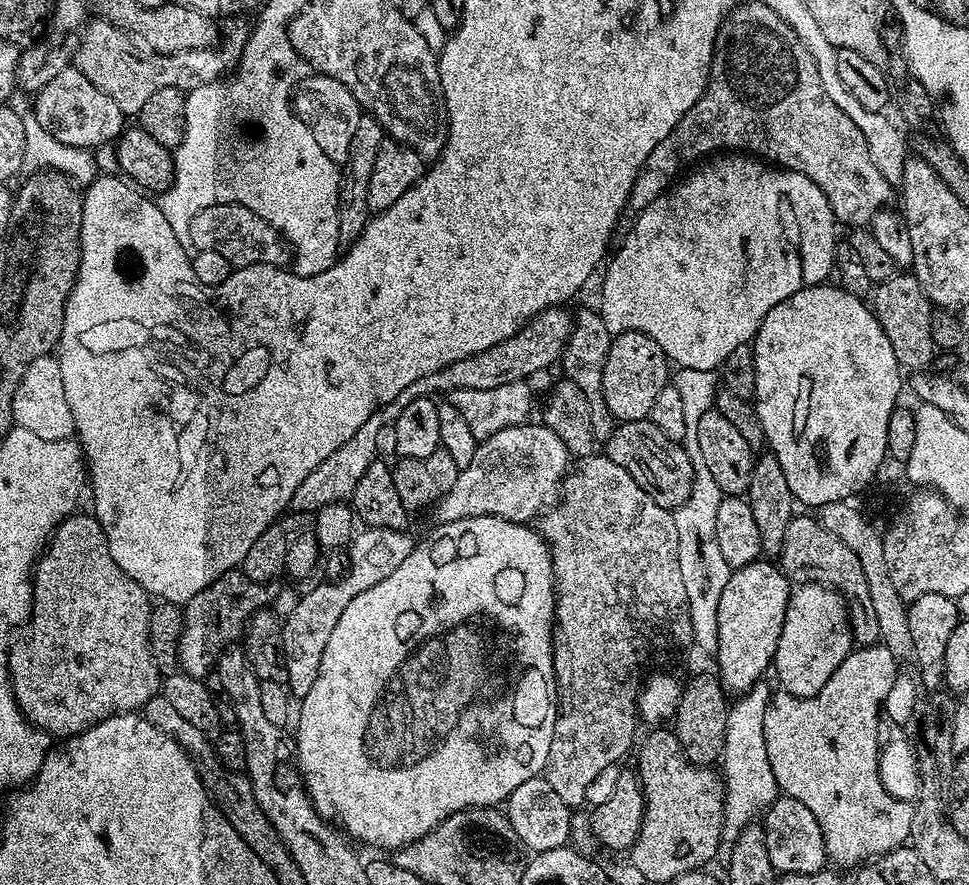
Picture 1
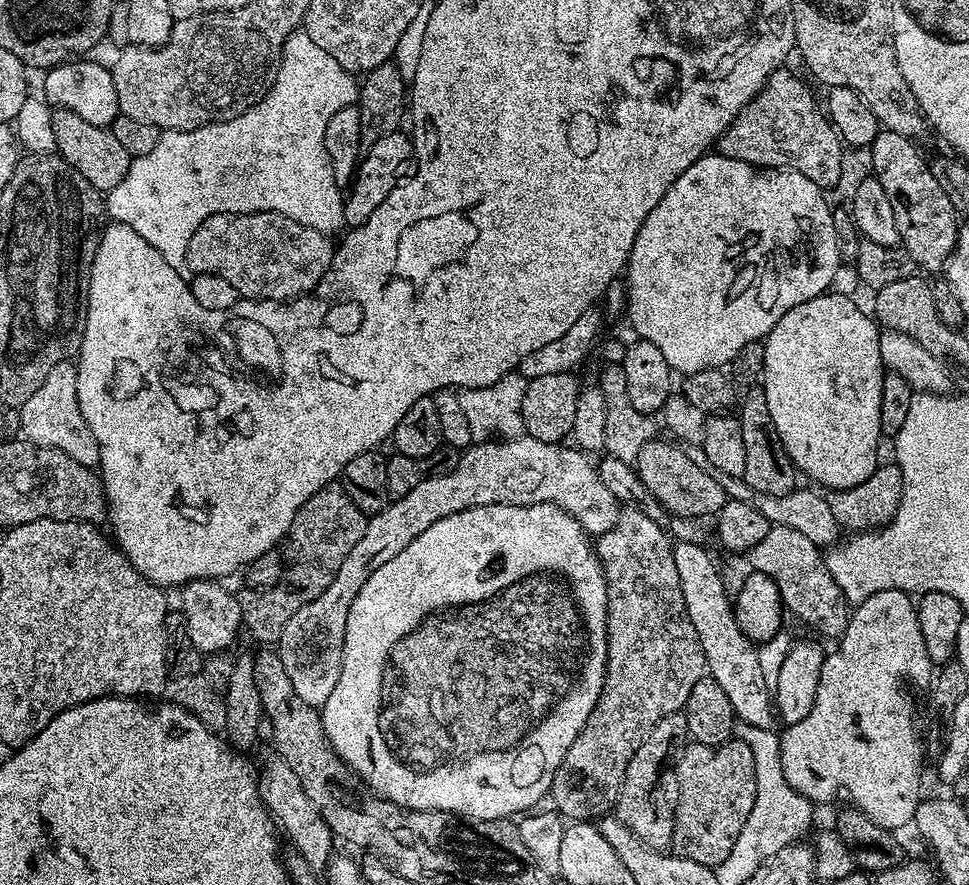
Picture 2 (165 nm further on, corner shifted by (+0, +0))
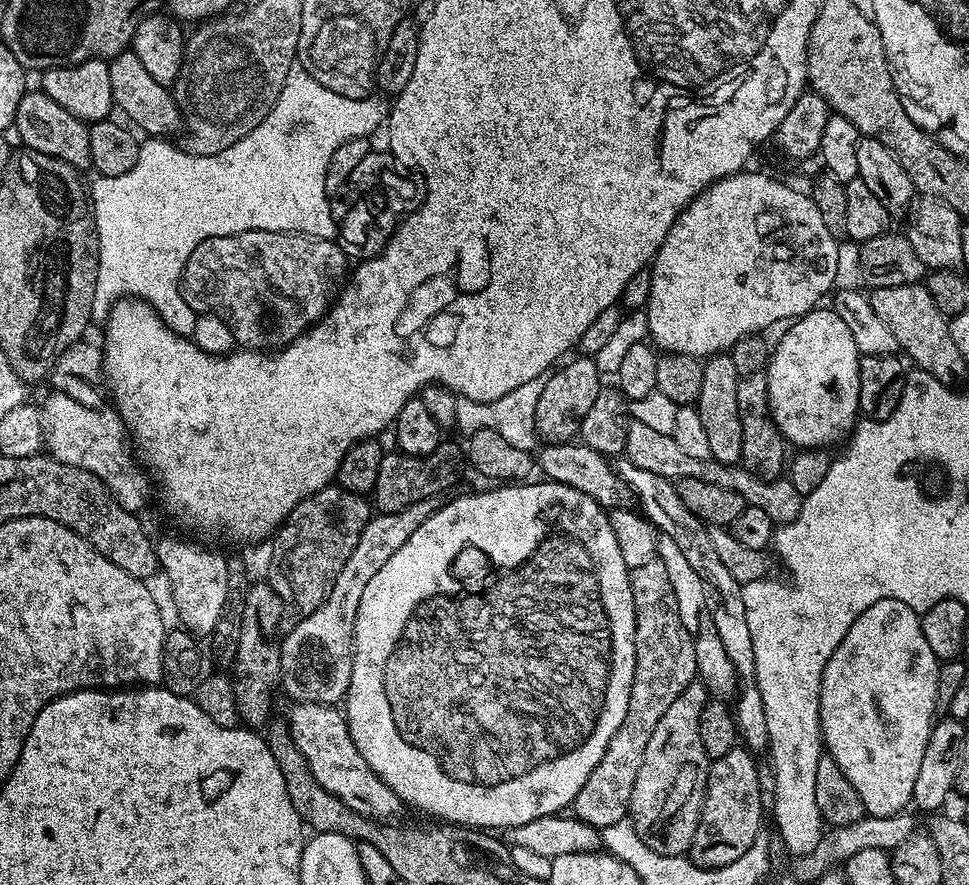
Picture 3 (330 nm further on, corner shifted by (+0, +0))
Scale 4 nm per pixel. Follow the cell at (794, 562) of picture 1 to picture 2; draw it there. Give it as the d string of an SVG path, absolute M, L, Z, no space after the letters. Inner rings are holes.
M771 525L757 546L748 553L755 572L768 575L776 584L782 606L804 623L818 628L819 632L834 639L842 636L850 615L850 606L840 592L828 570L819 545L810 542L804 534L786 526Z

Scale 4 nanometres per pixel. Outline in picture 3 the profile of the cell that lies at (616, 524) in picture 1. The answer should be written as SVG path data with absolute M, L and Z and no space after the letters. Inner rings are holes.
M658 558L651 560L646 566L631 569L630 575L636 611L636 669L630 706L622 726L618 726L618 734L610 738L606 754L596 761L590 778L586 778L586 786L578 790L570 805L575 819L591 824L597 830L622 822L628 816L634 778L638 778L650 734L654 734L654 726L658 726L674 698L678 698L678 694L682 694L698 676L694 642L686 626L682 626L682 618L678 618L678 601L674 598L674 586L670 586L670 574L666 574L664 563Z

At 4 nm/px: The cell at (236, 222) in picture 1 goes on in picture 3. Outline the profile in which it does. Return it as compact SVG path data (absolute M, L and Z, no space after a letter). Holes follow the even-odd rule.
M250 230L206 238L199 244L184 267L182 291L184 301L193 309L217 316L241 349L279 350L297 340L328 313L349 272L349 257L336 240L319 240L313 236L300 236L297 232Z

